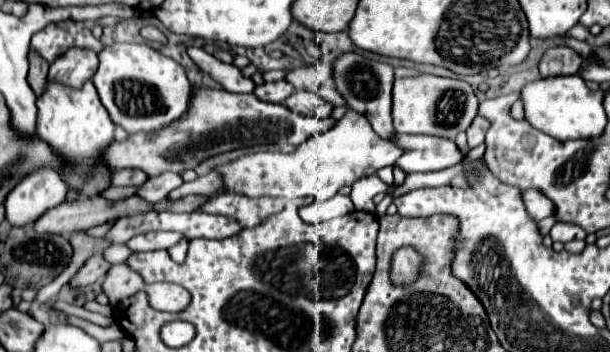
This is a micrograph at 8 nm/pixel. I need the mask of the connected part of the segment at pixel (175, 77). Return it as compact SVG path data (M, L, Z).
M147 44L105 46L99 52L99 68L93 74L93 84L111 120L129 134L163 128L187 110L191 96L191 84L183 68Z

